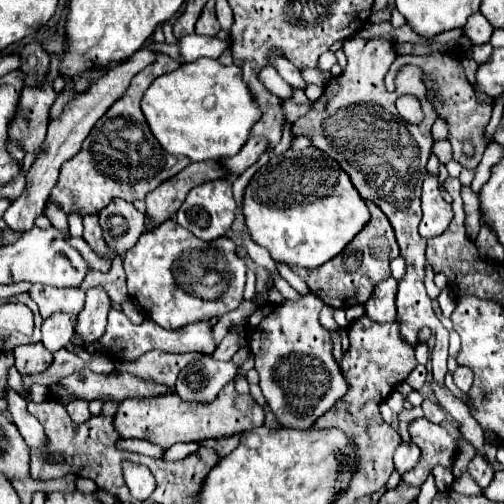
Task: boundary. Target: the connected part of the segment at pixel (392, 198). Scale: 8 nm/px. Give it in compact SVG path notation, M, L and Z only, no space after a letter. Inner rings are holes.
M354 34L350 40L344 42L344 54L346 54L346 70L340 76L340 94L336 94L334 98L330 98L326 102L324 108L314 108L310 110L308 116L300 118L298 122L292 124L292 134L300 136L300 134L308 134L312 138L312 144L316 148L320 148L322 152L326 152L330 158L334 158L350 176L354 188L360 192L360 196L364 200L372 200L390 220L394 234L396 234L396 242L400 246L400 256L406 260L406 274L400 280L398 286L398 296L396 296L396 306L398 306L398 322L400 322L400 332L404 334L406 342L416 342L418 340L418 332L428 326L432 330L436 330L436 326L442 326L442 322L436 318L436 314L432 312L432 300L426 294L424 288L424 264L426 264L426 256L424 256L424 246L426 240L418 234L418 224L422 218L422 210L420 210L420 192L422 192L422 182L426 178L426 162L430 158L430 150L432 150L432 136L430 136L430 128L436 120L436 112L434 112L433 104L427 98L426 86L422 80L422 72L416 66L404 66L400 70L400 78L398 78L398 90L396 92L388 92L384 86L384 76L390 68L390 64L396 58L394 52L394 44L382 36L372 38L372 40L362 40L358 34ZM402 94L414 94L422 105L424 110L424 120L420 124L408 124L406 120L400 118L394 102L398 96Z

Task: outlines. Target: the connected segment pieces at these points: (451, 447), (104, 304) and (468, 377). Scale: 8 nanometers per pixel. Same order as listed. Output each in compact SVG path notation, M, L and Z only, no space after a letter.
M426 418L414 420L410 424L410 438L412 438L412 442L416 442L420 446L422 456L420 456L420 462L414 466L414 470L408 470L402 476L402 482L422 486L426 476L430 474L430 470L436 464L442 464L446 468L450 468L454 464L456 442L442 426L432 424Z
M92 288L86 292L84 310L78 314L74 346L88 346L104 334L108 310L110 310L110 298L102 288Z
M458 366L454 372L454 384L460 388L460 392L468 392L472 386L472 372L466 370L466 366Z

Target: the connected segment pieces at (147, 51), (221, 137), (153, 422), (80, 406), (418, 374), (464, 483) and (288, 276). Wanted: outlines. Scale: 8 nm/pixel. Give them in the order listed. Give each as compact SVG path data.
M154 40L148 46L140 48L128 62L122 62L120 66L108 68L108 72L104 76L96 78L84 92L72 94L70 100L66 102L64 110L62 110L62 114L48 124L48 134L44 138L42 150L40 150L36 162L26 172L26 188L24 188L24 192L4 212L4 222L6 222L6 226L10 230L14 230L14 232L26 232L26 230L30 230L34 226L34 220L44 212L44 206L46 206L46 202L50 198L50 192L52 192L52 188L58 182L58 170L60 170L62 162L66 162L68 158L72 158L72 156L78 154L78 150L82 148L82 142L84 142L86 134L94 128L94 124L98 122L98 118L104 116L106 110L118 98L122 98L122 94L130 86L130 80L140 70L144 70L146 66L150 66L156 60L156 52L152 50L152 44L154 44Z
M196 60L192 64L182 64L178 70L158 76L142 98L142 112L156 140L174 156L188 156L192 162L230 158L240 152L246 144L252 126L262 118L248 84L242 80L242 70L236 64L224 66L218 60Z
M234 382L224 386L220 394L208 402L186 402L178 394L164 394L160 398L140 398L122 402L114 428L122 438L142 438L162 448L170 448L176 442L200 442L208 438L228 438L242 432L248 432L264 424L264 410L254 402L250 394L238 394Z
M72 400L66 404L66 410L70 414L70 418L74 422L86 422L90 418L90 412L88 412L88 402L80 402L80 400Z
M418 364L418 366L416 366L416 368L414 368L410 374L408 374L406 384L410 384L414 390L420 390L424 382L426 382L426 366Z
M462 472L460 480L452 482L452 490L458 494L482 494L482 488L472 480L468 472Z
M278 264L278 272L280 272L280 276L294 288L294 290L298 290L298 292L308 292L308 286L288 268L288 266L284 266L284 264Z

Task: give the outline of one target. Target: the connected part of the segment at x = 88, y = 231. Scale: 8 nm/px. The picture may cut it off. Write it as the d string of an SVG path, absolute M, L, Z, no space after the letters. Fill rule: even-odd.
M90 214L84 218L84 240L100 254L100 256L110 256L116 258L116 254L112 254L112 250L108 250L108 246L104 246L104 238L102 238L102 230L98 224L98 216Z

